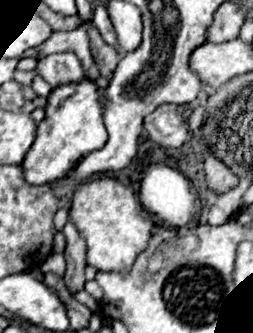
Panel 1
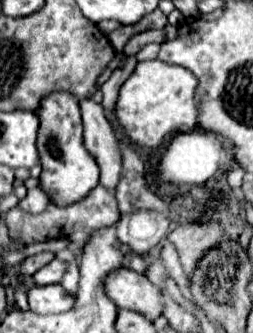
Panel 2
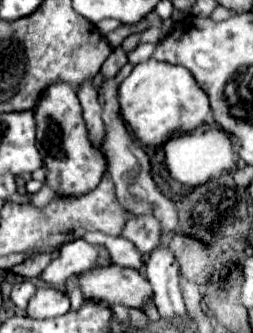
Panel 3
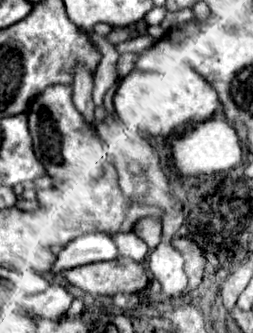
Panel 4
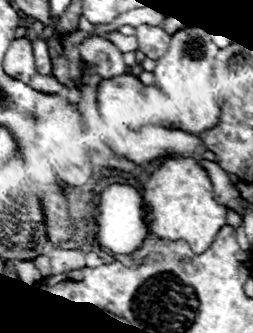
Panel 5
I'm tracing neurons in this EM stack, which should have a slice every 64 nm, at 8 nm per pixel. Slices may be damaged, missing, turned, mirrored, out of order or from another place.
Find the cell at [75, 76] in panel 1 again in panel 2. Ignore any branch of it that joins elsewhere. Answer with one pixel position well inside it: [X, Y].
[37, 200]

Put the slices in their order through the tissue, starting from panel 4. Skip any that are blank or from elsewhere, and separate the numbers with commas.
4, 3, 2, 5, 1

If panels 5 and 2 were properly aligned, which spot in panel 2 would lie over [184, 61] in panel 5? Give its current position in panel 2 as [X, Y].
[3, 138]

